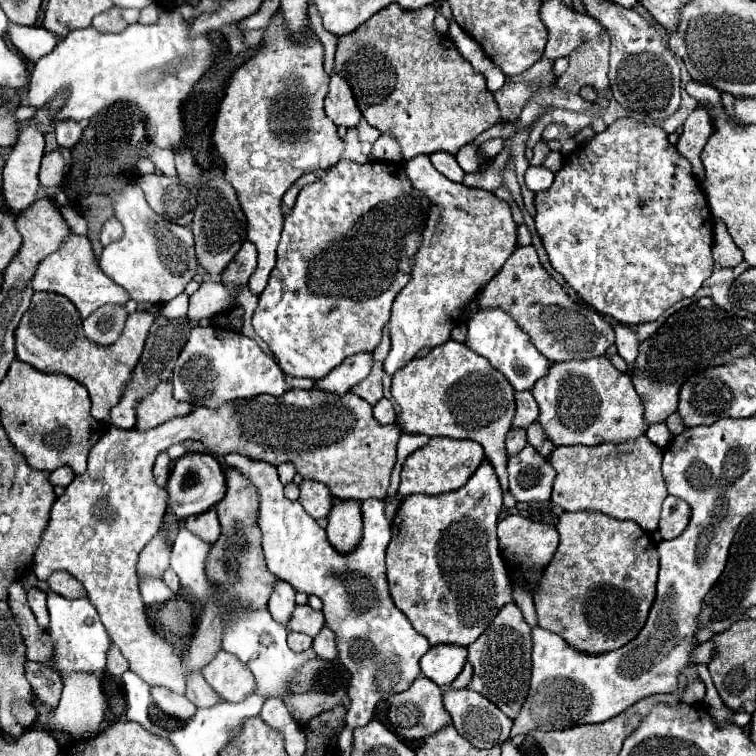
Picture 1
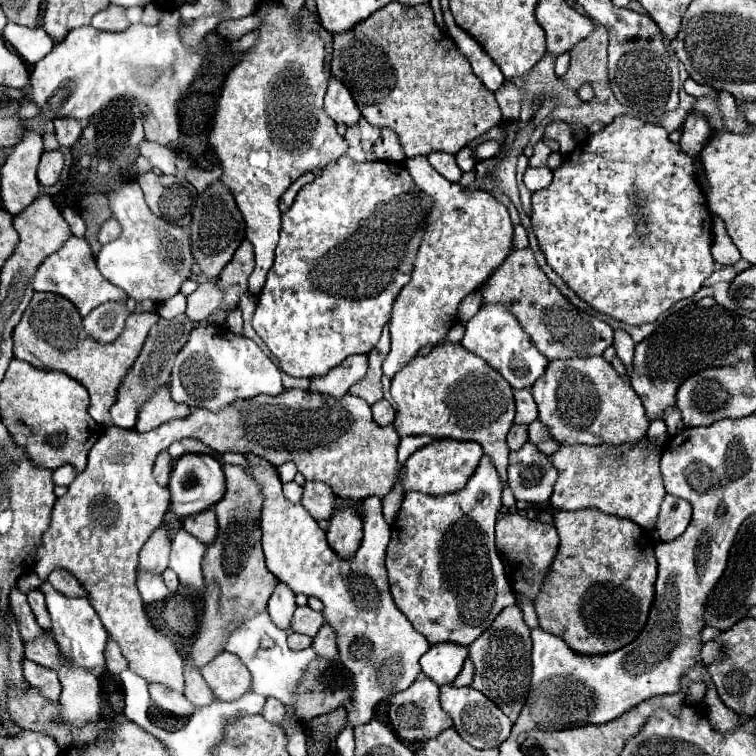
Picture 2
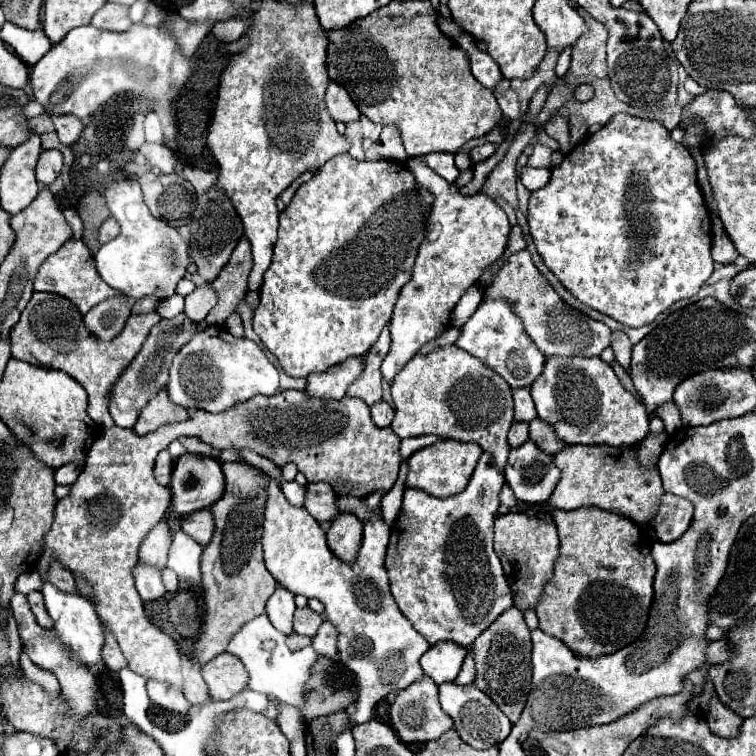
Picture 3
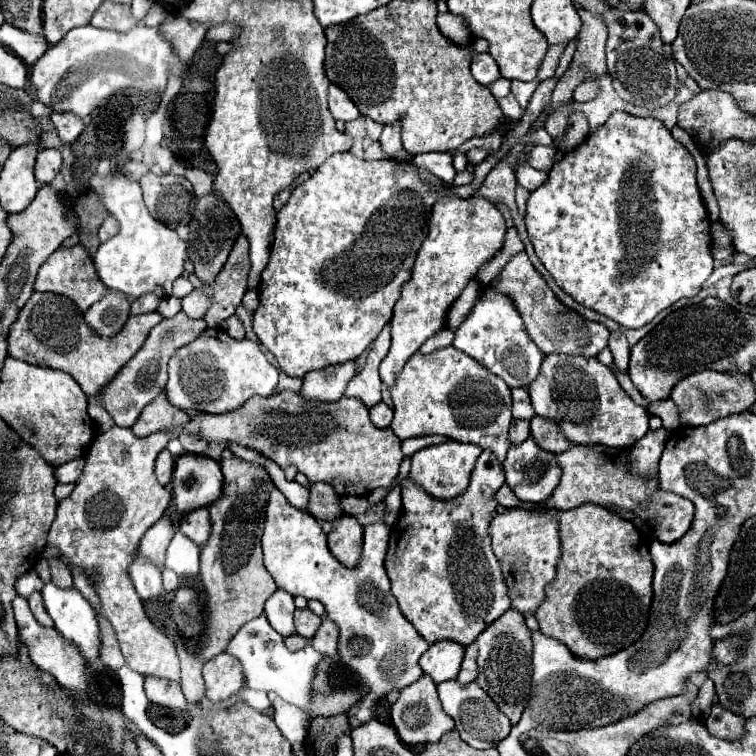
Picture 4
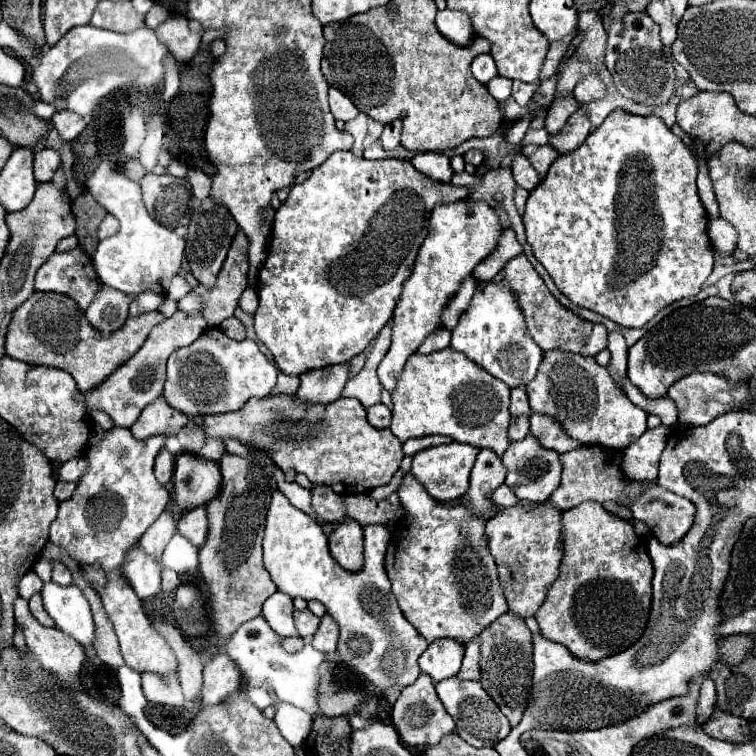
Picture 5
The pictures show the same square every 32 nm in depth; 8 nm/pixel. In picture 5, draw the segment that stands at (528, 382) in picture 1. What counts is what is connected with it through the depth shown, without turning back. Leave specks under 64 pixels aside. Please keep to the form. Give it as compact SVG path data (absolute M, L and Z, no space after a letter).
M494 280L490 284L478 282L476 300L472 300L472 308L464 312L464 320L460 320L460 324L452 330L450 346L458 352L464 352L478 366L506 382L508 388L526 386L536 376L544 354L528 336L524 316L512 292L508 292L504 284L496 284Z

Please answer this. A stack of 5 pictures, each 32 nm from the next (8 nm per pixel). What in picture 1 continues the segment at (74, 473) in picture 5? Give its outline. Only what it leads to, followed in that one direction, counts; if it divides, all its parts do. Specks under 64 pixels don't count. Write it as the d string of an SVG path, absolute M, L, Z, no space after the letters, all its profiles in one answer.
M62 466L62 468L56 468L54 472L50 472L50 484L52 486L64 486L66 488L72 480L74 480L74 472L68 466Z

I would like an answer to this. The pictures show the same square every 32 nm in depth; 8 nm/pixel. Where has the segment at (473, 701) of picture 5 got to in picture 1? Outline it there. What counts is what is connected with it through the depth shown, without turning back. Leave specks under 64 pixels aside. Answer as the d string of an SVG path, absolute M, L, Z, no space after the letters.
M444 688L444 708L452 716L452 724L458 730L458 734L464 736L476 748L492 748L510 738L512 720L478 692L472 692L468 688L462 688L462 690Z

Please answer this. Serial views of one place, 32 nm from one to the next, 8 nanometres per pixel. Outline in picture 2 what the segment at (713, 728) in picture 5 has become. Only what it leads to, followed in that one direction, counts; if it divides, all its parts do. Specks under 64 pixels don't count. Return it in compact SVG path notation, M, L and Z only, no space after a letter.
M702 666L702 678L704 678L704 684L708 688L708 692L704 696L704 704L708 706L708 718L710 718L712 728L718 732L730 732L732 728L738 726L738 716L730 708L726 708L724 702L718 698L716 688L712 684L712 678L704 666Z

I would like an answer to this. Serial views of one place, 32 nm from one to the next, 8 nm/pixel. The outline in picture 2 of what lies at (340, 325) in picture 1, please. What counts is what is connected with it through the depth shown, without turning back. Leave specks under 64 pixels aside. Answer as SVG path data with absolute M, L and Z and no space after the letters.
M342 156L298 192L292 208L282 214L276 262L268 272L252 318L256 334L278 358L286 374L296 378L324 376L348 356L368 354L378 344L382 328L390 320L392 304L410 280L428 208L432 208L432 200L414 186L400 162L390 168L382 160L354 162Z

